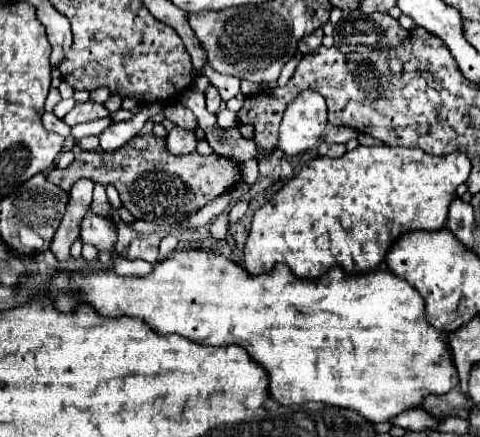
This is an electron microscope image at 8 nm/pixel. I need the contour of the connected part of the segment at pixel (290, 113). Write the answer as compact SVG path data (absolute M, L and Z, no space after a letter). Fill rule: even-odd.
M315 89L299 93L285 109L279 127L279 149L287 155L303 153L313 147L327 127L327 105Z

